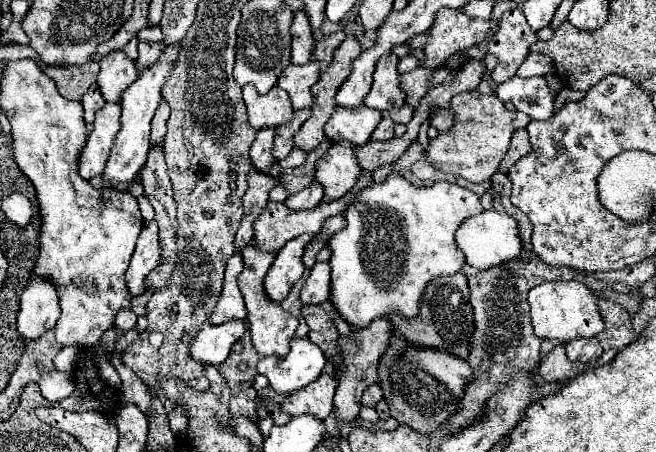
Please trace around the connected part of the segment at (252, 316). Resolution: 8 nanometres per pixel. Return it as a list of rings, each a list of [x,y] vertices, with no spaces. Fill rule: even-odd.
[[[254,241],[246,247],[240,249],[240,255],[244,259],[244,271],[240,273],[238,277],[238,285],[240,285],[240,291],[244,295],[244,301],[246,301],[246,309],[248,309],[248,327],[250,327],[250,337],[252,337],[252,345],[254,349],[258,351],[258,355],[262,357],[268,357],[268,355],[278,355],[278,357],[284,357],[286,351],[290,349],[290,341],[298,329],[298,319],[288,313],[280,303],[274,303],[266,291],[264,291],[264,275],[268,273],[270,265],[274,263],[274,257],[276,257],[276,251],[274,253],[268,253],[268,251],[262,251]]]

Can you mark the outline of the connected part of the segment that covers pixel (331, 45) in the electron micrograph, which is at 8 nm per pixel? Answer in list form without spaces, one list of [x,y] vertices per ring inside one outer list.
[[[336,31],[328,37],[322,37],[318,39],[316,43],[316,49],[312,53],[312,59],[318,61],[322,67],[326,67],[332,59],[334,59],[334,51],[340,47],[340,43],[346,39],[346,33],[344,31]]]

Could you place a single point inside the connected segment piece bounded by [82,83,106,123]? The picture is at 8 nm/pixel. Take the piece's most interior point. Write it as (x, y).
(93, 100)

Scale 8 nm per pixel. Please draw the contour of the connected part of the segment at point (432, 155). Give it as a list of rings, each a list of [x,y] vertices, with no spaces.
[[[478,91],[460,93],[452,99],[450,109],[454,111],[454,127],[452,131],[440,133],[436,139],[430,141],[428,161],[440,171],[460,175],[472,183],[486,181],[490,179],[492,173],[498,171],[498,165],[508,151],[512,133],[528,127],[530,123],[528,115],[506,109],[504,103],[494,93],[492,95],[480,95]]]

